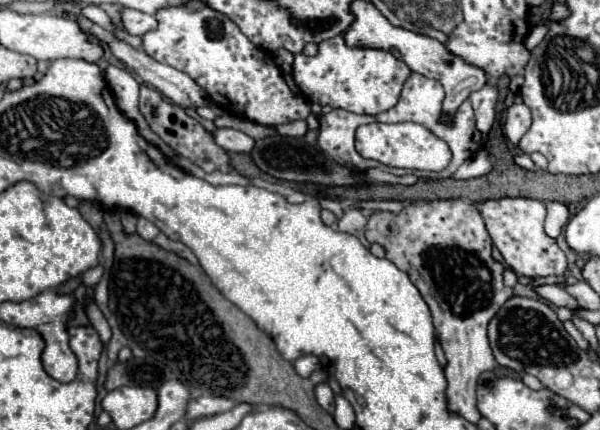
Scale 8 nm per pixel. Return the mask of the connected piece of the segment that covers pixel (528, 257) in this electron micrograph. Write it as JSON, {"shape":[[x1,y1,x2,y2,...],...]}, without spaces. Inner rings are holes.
{"shape":[[505,197,505,199,491,199,481,205,481,215,485,219,485,227,503,255,505,263,523,277,535,279,535,277,549,277,549,275,563,275,567,269,567,257,559,249,557,241,551,239,543,225,545,225,545,203,525,197]]}

